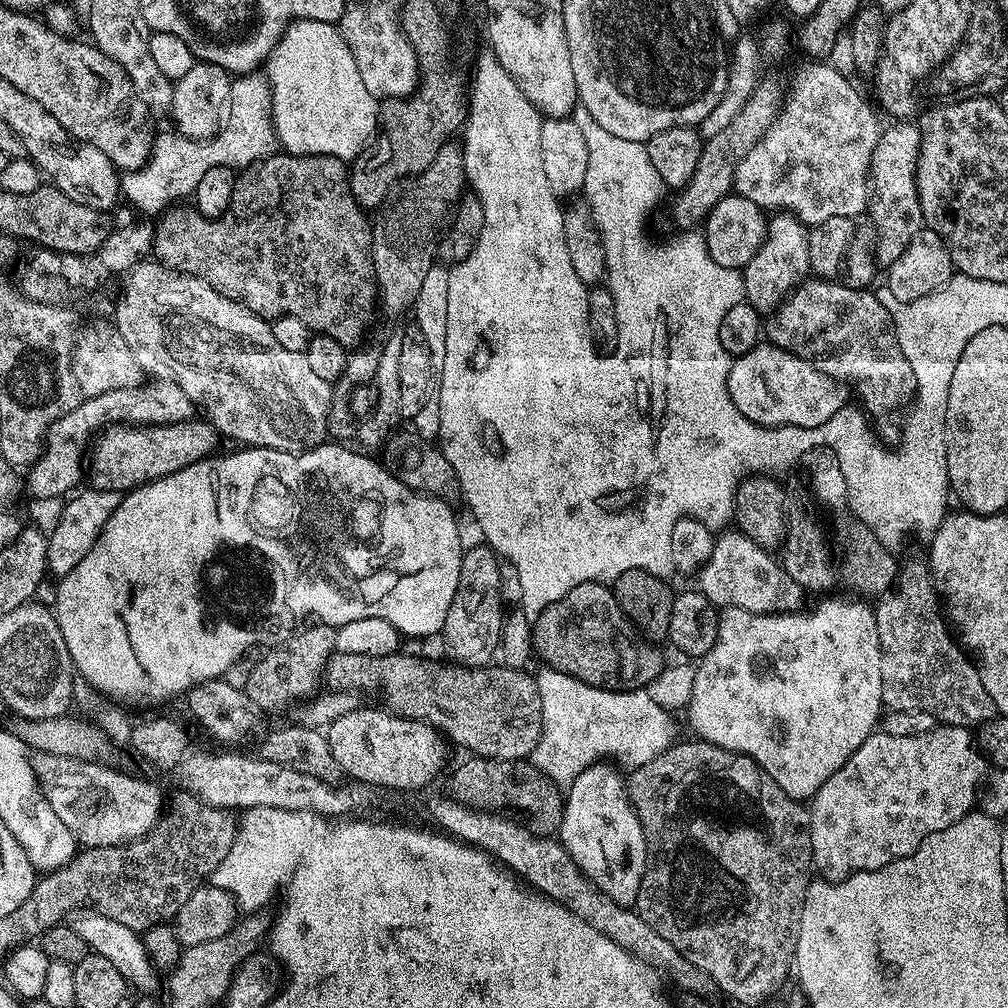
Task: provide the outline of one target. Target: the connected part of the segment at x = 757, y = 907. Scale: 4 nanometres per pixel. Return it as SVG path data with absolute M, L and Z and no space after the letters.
M688 738L688 741L677 742L667 748L658 758L650 758L646 766L631 769L626 780L628 800L638 814L638 822L642 822L642 830L648 843L648 865L636 895L635 911L640 913L670 946L674 946L700 972L708 972L728 996L733 996L740 1004L760 1004L768 1000L784 984L784 979L790 976L796 959L798 934L802 926L802 910L806 902L808 886L814 879L814 857L812 854L812 814L801 801L790 798L758 762L741 752L731 752L725 748L714 746L699 738Z

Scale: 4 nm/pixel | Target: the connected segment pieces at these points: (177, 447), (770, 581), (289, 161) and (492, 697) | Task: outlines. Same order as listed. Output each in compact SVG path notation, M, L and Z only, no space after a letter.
M204 418L173 424L110 424L91 441L86 476L93 488L123 494L150 480L161 480L194 462L205 460L219 449L216 447L220 443L220 433Z
M724 530L713 539L712 550L698 569L699 592L717 608L741 608L751 612L798 612L805 607L806 589L794 582L769 549L755 544L746 533Z
M273 154L264 157L262 160L255 160L247 168L239 169L234 194L230 194L230 206L220 216L215 216L212 220L206 218L188 202L173 203L159 213L154 224L155 236L151 251L154 253L155 259L164 267L172 269L173 272L181 272L182 274L202 278L202 282L214 286L214 290L218 290L218 294L222 294L231 300L237 300L240 304L245 304L255 316L263 316L269 322L275 320L278 316L302 318L302 322L306 322L306 326L313 333L334 338L349 350L355 349L363 341L360 339L363 338L364 331L367 330L368 323L372 320L372 311L377 311L378 293L376 290L376 275L372 269L373 229L370 227L369 217L368 220L364 217L367 216L365 209L360 207L360 203L356 201L350 190L348 169L349 165L345 161L333 156Z
M335 651L332 657L326 662L322 673L322 680L333 692L350 692L360 694L364 692L377 692L384 701L383 707L389 712L395 712L397 716L404 716L407 720L425 720L427 724L439 730L453 745L461 744L464 748L469 748L472 756L485 756L495 760L522 760L531 757L534 746L538 746L538 738L542 734L542 698L538 694L538 686L531 675L527 676L527 671L518 668L507 668L503 666L485 666L483 668L465 668L463 666L451 666L446 664L435 664L432 660L423 660L420 656L404 656L397 654L394 656L371 656L370 654L342 654Z

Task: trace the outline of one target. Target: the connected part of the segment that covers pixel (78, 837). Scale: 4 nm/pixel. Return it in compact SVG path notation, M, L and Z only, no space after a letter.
M33 751L32 769L38 778L40 793L50 802L50 810L62 818L62 826L70 830L73 841L84 848L125 844L144 836L162 815L166 796L156 784L115 772L100 762L79 760Z

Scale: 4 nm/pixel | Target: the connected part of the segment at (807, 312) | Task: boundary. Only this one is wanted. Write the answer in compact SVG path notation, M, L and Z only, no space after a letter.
M805 278L788 293L780 307L767 317L766 340L769 344L777 344L782 350L808 360L830 378L847 382L855 399L857 396L872 416L892 416L900 411L903 413L909 407L907 404L911 405L915 401L914 370L910 362L906 362L902 346L898 346L898 338L892 329L892 319L885 301L880 300L875 291L848 288L834 280Z

